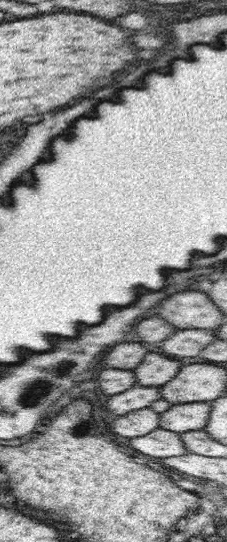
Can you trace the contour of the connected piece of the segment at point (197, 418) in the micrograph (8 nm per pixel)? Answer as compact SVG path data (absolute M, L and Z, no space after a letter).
M209 402L183 403L173 405L165 411L159 419L159 427L173 433L185 433L203 430L210 416L211 404Z

